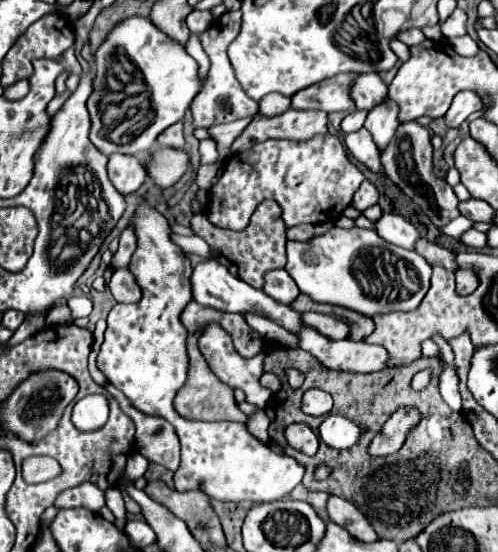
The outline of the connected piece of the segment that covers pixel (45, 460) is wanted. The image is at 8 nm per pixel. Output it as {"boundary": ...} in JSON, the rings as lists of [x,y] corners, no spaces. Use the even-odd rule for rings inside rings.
{"boundary":[[[31,456],[22,462],[22,474],[29,484],[40,483],[40,479],[51,479],[62,472],[59,463],[49,456]]]}

